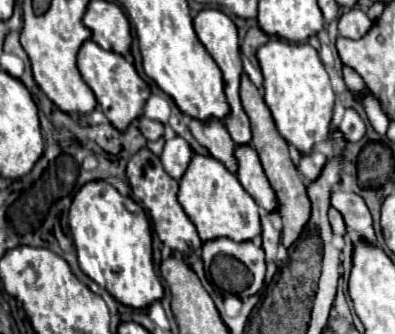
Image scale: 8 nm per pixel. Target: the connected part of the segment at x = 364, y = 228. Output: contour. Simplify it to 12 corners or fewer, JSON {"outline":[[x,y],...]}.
{"outline":[[334,185],[330,201],[352,237],[376,241],[362,197]]}

